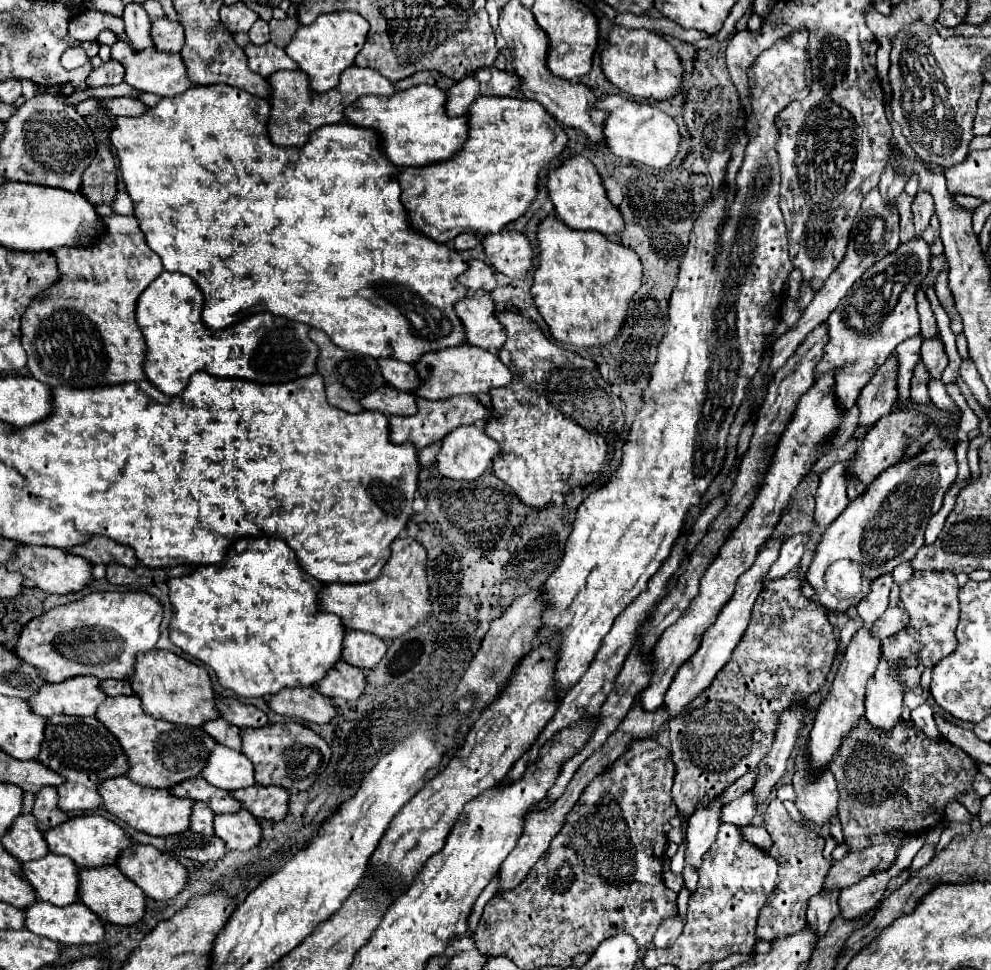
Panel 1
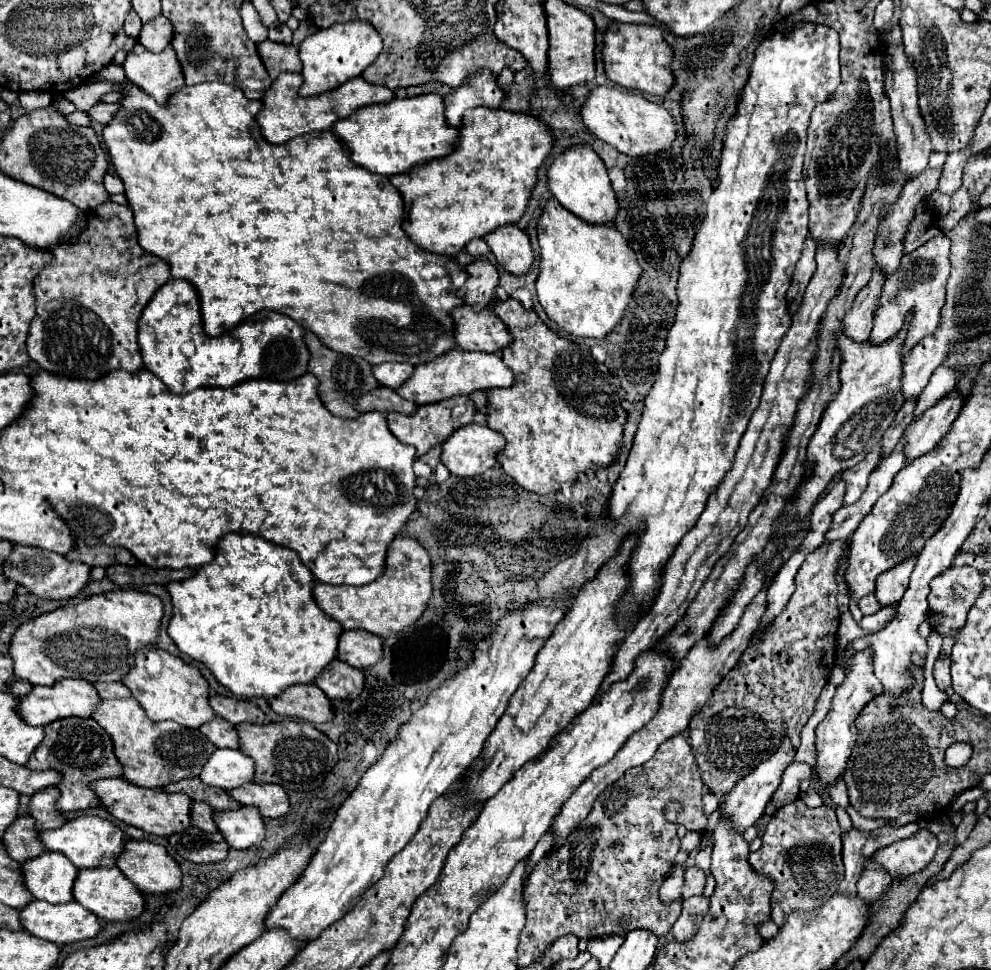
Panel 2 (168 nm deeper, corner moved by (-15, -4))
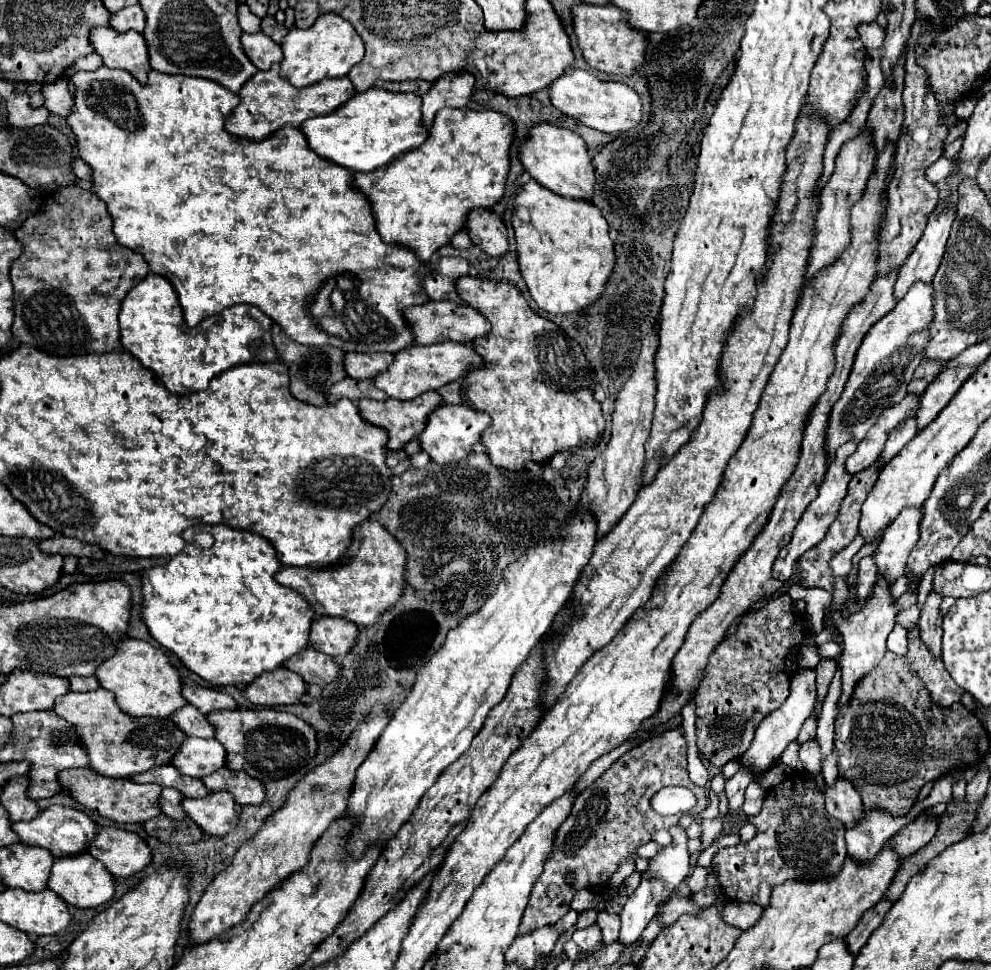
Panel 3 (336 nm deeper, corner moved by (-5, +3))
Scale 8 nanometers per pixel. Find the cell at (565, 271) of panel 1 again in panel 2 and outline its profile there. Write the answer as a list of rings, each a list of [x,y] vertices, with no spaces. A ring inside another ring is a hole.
[[[554,198],[546,202],[538,218],[540,274],[536,296],[546,314],[568,334],[604,338],[624,316],[632,288],[640,278],[636,254],[626,238],[610,224],[596,226],[576,218]]]

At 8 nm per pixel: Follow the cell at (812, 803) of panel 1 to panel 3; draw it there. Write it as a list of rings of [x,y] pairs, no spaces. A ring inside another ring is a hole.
[[[878,575],[878,585],[874,587],[872,597],[864,603],[864,609],[860,613],[854,613],[854,615],[848,615],[848,617],[838,609],[834,609],[830,613],[832,625],[840,631],[842,639],[844,639],[842,653],[834,657],[836,667],[842,673],[842,693],[840,693],[840,699],[838,699],[838,709],[842,709],[846,705],[846,701],[850,701],[850,697],[854,693],[854,685],[858,685],[858,681],[862,681],[862,677],[866,677],[866,673],[876,669],[878,663],[882,661],[884,653],[886,653],[886,637],[892,631],[894,619],[896,619],[896,611],[892,609],[888,585],[890,583],[882,575]]]

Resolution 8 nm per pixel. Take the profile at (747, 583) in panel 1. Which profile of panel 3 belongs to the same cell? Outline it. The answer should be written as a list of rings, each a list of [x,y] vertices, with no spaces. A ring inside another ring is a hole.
[[[848,441],[846,445],[842,445],[842,447],[836,451],[836,459],[834,459],[834,463],[826,469],[824,481],[822,481],[822,485],[820,485],[820,489],[818,489],[818,497],[808,505],[806,513],[802,515],[800,523],[796,525],[794,535],[792,535],[792,541],[790,541],[784,549],[780,549],[780,553],[778,553],[778,561],[774,561],[772,577],[788,577],[788,579],[790,579],[790,577],[792,577],[792,567],[794,567],[796,559],[798,559],[802,553],[806,553],[808,549],[812,549],[816,543],[820,543],[820,541],[824,539],[826,529],[828,529],[830,523],[836,519],[838,507],[840,507],[842,499],[844,499],[846,493],[848,493],[850,475],[848,475],[846,469],[844,469],[844,461],[846,461],[854,451],[856,451],[856,445],[854,445],[852,441]]]

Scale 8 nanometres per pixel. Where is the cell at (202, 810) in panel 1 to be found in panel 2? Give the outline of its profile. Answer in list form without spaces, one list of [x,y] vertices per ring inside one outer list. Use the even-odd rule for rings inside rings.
[[[192,802],[190,808],[190,816],[192,816],[192,826],[198,826],[204,832],[216,832],[216,824],[212,820],[212,808],[208,808],[208,804],[204,802]]]

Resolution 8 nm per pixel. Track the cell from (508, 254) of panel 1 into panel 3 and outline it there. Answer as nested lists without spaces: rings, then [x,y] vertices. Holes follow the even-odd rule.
[[[490,209],[470,211],[466,231],[474,245],[478,245],[488,257],[502,257],[508,251],[508,229],[502,217]]]

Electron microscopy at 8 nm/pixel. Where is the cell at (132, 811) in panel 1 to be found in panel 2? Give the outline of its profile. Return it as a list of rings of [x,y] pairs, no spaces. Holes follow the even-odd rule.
[[[104,778],[90,784],[90,790],[98,796],[100,804],[118,820],[128,826],[140,828],[154,836],[170,836],[190,826],[190,804],[192,800],[186,794],[166,794],[162,790],[140,788],[128,784],[124,778]]]

